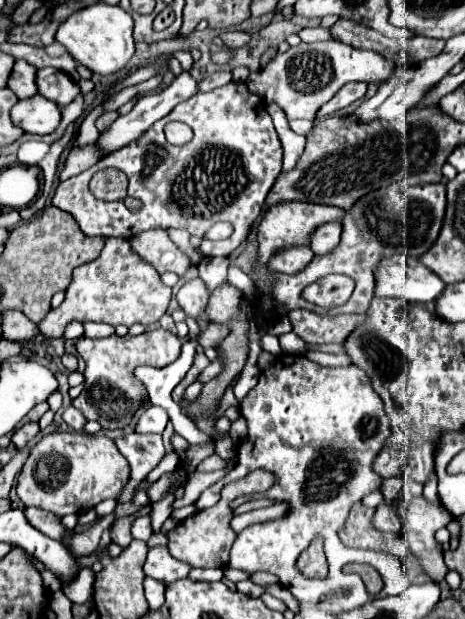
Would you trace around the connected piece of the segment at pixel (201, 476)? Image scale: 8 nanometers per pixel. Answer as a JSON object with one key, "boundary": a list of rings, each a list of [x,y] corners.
{"boundary":[[[218,470],[218,472],[190,472],[188,474],[188,488],[186,488],[186,494],[182,500],[174,500],[172,508],[180,508],[180,506],[186,506],[186,504],[192,504],[198,500],[198,496],[208,488],[212,486],[214,482],[218,482],[222,476],[226,474],[226,470]]]}

